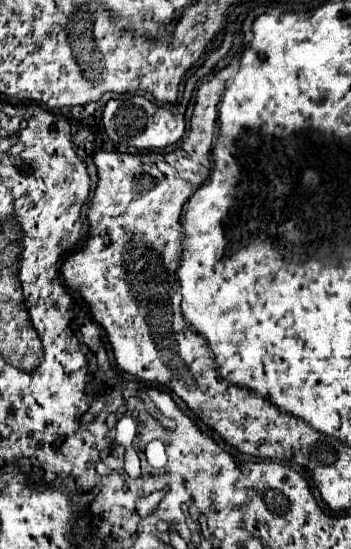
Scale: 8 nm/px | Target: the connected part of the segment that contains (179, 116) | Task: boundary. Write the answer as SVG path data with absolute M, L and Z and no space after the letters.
M141 95L111 99L103 109L103 127L111 141L135 149L165 149L177 143L185 133L185 111L179 107L157 107Z

